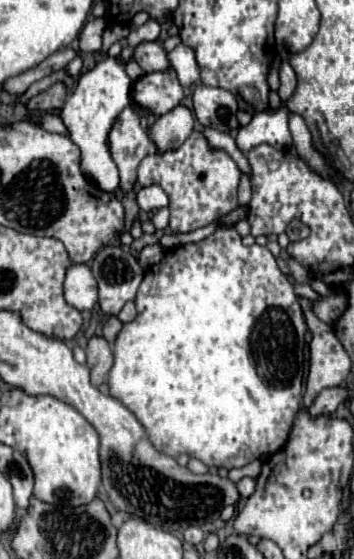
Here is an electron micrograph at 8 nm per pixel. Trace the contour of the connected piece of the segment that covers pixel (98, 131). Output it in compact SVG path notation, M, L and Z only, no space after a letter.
M150 19L148 23L144 23L138 29L130 31L128 43L122 49L122 53L118 57L106 57L94 69L90 69L86 75L82 75L74 93L68 97L66 105L60 111L60 117L70 131L70 139L82 151L80 167L82 167L84 175L88 175L88 179L92 183L96 183L100 189L104 189L108 193L114 193L118 189L118 167L112 161L112 155L108 151L108 135L110 135L114 121L124 111L124 107L132 105L132 93L130 93L132 91L132 79L126 73L126 63L132 59L134 49L140 43L156 41L158 35L160 35L160 23L156 23L154 19Z

